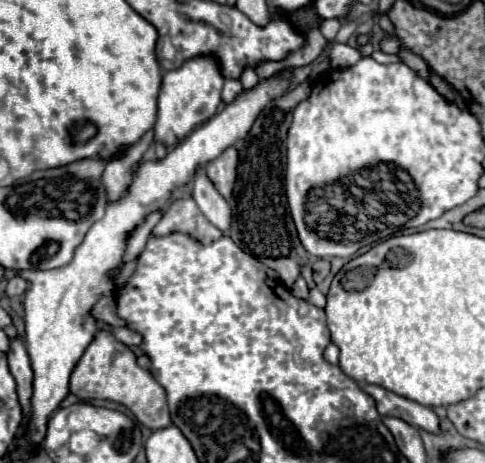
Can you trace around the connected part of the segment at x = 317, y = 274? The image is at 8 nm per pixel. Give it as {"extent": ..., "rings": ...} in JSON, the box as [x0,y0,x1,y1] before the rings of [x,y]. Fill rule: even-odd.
{"extent":[313,260,331,284],"rings":[[[317,260],[313,264],[313,280],[315,280],[315,284],[321,284],[329,272],[331,272],[331,262],[329,260]]]}

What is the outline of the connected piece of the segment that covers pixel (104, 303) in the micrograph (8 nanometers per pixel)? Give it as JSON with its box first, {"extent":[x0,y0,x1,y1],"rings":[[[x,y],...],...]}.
{"extent":[91,296,127,327],"rings":[[[103,296],[93,307],[91,313],[99,321],[104,321],[109,325],[125,327],[127,323],[121,320],[116,312],[115,299],[112,296]]]}

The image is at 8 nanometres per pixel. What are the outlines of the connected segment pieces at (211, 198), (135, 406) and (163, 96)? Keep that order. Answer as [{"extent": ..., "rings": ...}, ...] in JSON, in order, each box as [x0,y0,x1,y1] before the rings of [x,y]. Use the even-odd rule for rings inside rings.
[{"extent":[193,166,231,230],"rings":[[[199,166],[193,178],[193,200],[205,214],[205,218],[219,230],[229,230],[231,208],[225,198],[217,192],[213,182],[205,174],[205,166]]]},{"extent":[69,332,171,432],"rings":[[[99,332],[93,338],[93,342],[87,346],[85,354],[81,356],[81,360],[77,362],[71,374],[69,390],[77,398],[111,400],[111,402],[125,406],[151,432],[171,426],[163,388],[157,384],[157,380],[147,370],[137,366],[135,354],[125,344],[115,340],[109,332]]]},{"extent":[155,56,225,148],"rings":[[[209,56],[187,60],[181,68],[165,72],[159,90],[159,110],[155,122],[155,144],[171,148],[185,140],[197,126],[205,124],[219,108],[221,88],[225,78],[221,76],[219,64]]]}]

